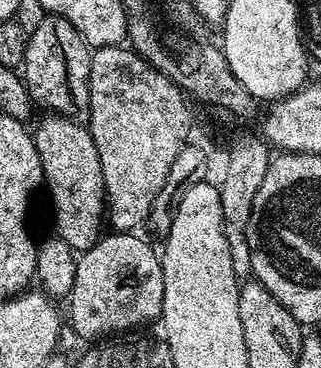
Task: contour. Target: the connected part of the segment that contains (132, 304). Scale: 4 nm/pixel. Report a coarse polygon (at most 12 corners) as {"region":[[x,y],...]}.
{"region":[[111,232],[77,260],[74,335],[162,317],[162,259]]}

